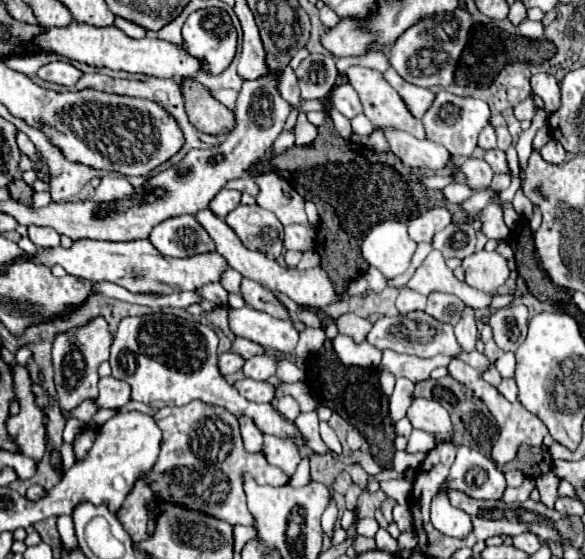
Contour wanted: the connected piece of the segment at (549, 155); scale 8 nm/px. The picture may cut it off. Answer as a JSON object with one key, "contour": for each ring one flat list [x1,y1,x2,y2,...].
{"contour":[[550,139,550,141,548,141,544,147,542,147,540,155,542,155,542,159,544,159,546,163,560,165,560,163,564,161,564,155,566,155,566,151,564,151,564,147,562,147,558,141]]}

